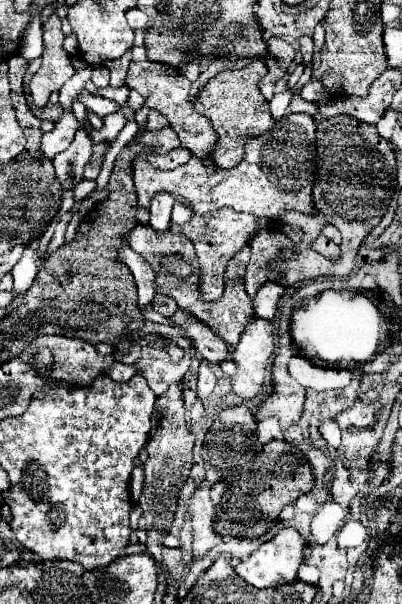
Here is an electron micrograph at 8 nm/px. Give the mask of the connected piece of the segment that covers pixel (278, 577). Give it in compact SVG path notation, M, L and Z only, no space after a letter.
M282 528L272 540L264 542L254 554L250 554L248 558L240 560L240 564L236 564L236 574L240 578L244 578L250 586L254 588L274 588L274 586L282 586L282 584L290 584L296 580L298 568L304 562L304 548L306 548L306 540L304 536L294 530L294 528Z

